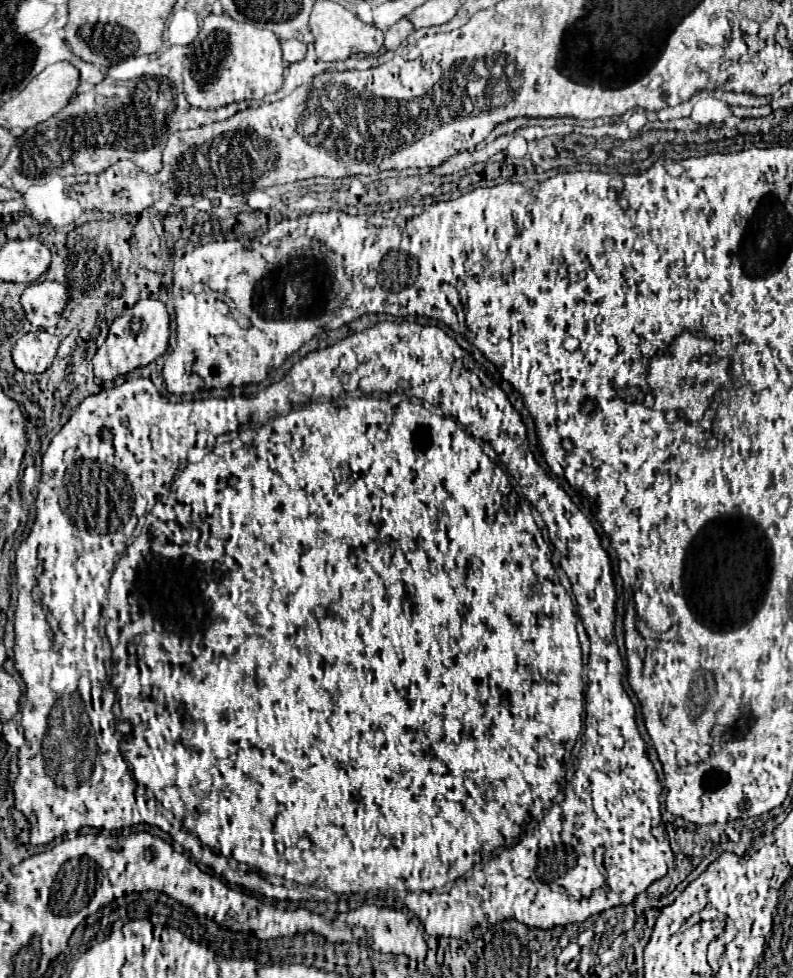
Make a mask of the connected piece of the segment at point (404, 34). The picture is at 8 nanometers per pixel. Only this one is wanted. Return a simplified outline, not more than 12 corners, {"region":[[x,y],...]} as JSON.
{"region":[[408,18],[384,34],[386,50],[396,50],[412,32]]}

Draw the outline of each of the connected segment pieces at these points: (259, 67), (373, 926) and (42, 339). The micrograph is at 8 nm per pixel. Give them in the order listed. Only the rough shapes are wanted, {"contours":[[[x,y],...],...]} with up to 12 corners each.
{"contours":[[[210,14],[192,42],[194,108],[260,100],[282,86],[270,30]],[[364,904],[356,924],[386,954],[426,956],[422,930],[402,910]],[[46,330],[28,332],[14,344],[22,372],[50,368],[60,338]]]}

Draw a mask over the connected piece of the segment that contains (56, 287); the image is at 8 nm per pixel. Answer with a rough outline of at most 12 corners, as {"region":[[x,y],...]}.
{"region":[[32,282],[20,304],[36,328],[56,326],[66,286]]}

